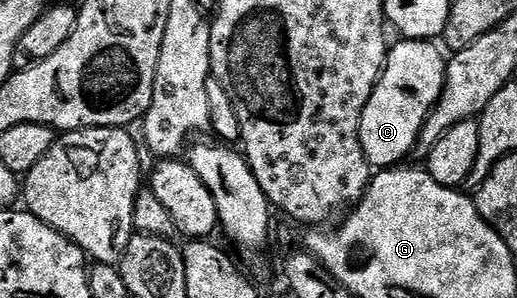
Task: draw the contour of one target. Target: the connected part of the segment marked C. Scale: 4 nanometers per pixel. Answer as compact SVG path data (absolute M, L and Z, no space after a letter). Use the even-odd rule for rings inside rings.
M403 40L396 47L388 49L387 62L383 66L383 74L379 83L373 88L373 96L369 96L369 104L365 104L361 116L359 139L365 152L367 162L373 168L395 168L406 154L410 155L417 144L417 136L429 116L429 112L437 104L443 94L443 79L447 77L445 54L438 50L434 41L417 42Z

